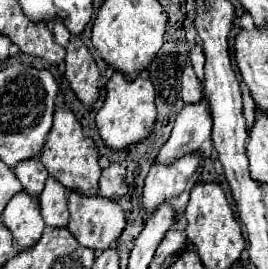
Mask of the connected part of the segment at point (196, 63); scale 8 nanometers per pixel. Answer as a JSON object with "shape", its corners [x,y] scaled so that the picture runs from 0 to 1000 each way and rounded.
{"shape":[[[728,167],[728,175],[713,182],[705,212],[713,212],[713,242],[720,242],[720,257],[735,264],[743,294],[757,294],[757,182],[750,182],[750,167]]]}

